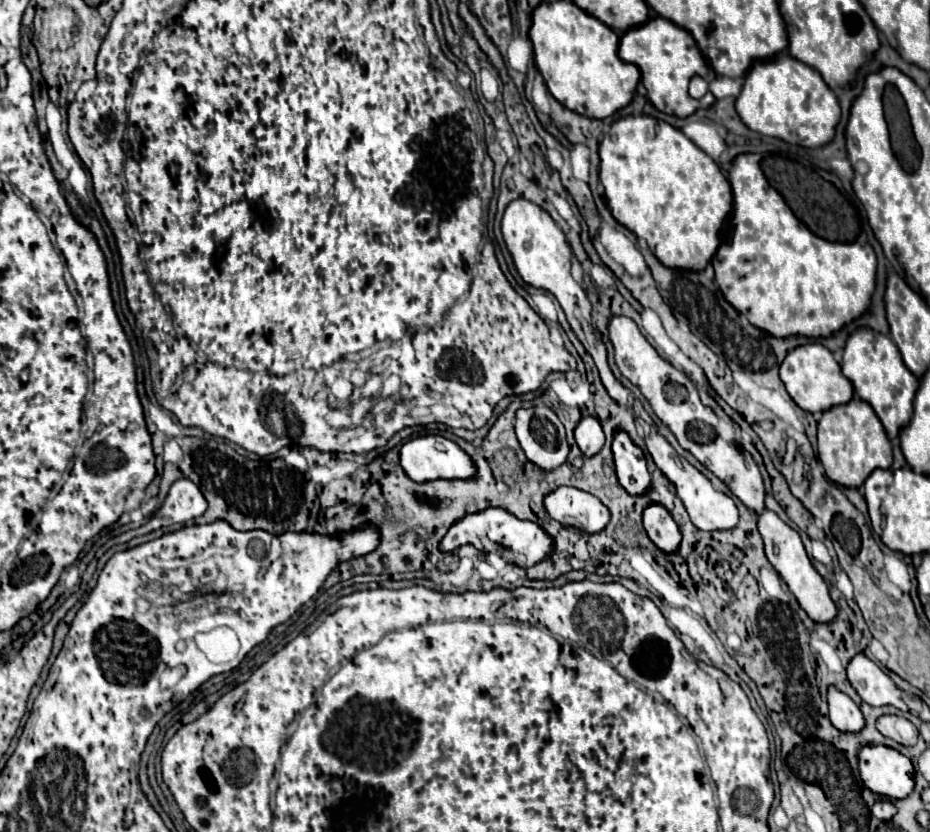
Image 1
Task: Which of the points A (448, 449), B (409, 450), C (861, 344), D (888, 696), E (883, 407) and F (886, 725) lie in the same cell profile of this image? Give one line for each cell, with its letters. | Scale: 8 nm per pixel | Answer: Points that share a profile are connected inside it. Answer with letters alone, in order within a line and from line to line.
A B
C E
D
F

